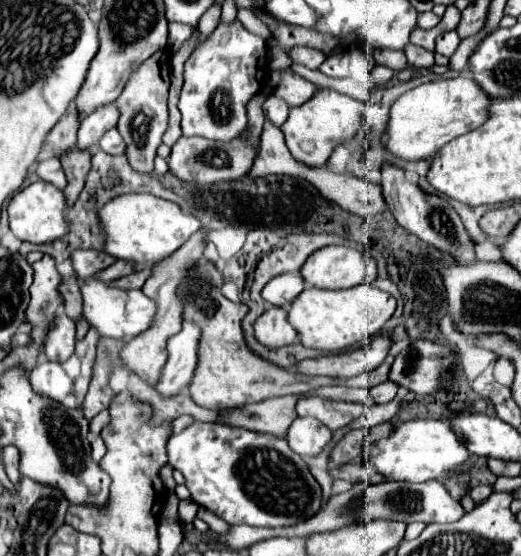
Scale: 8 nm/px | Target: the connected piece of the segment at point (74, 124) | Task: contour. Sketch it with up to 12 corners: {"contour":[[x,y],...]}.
{"contour":[[71,105],[47,135],[55,157],[77,143],[79,113]]}

